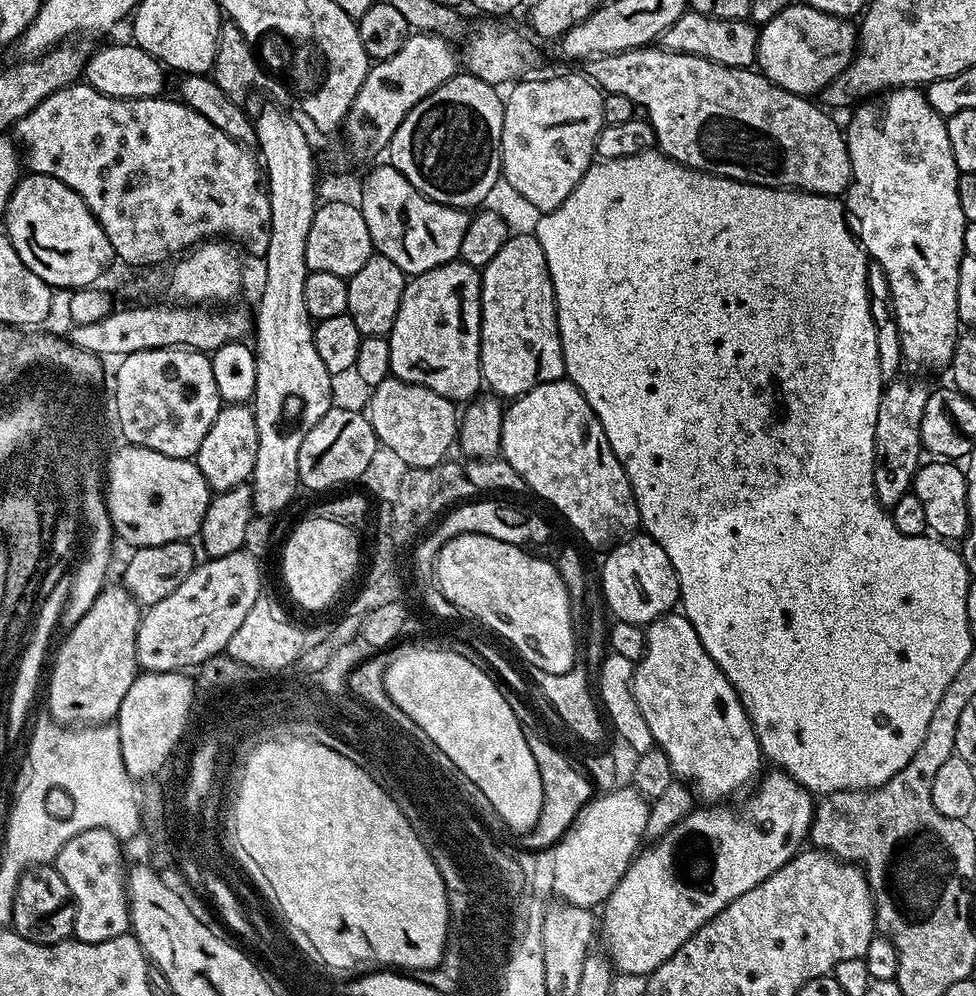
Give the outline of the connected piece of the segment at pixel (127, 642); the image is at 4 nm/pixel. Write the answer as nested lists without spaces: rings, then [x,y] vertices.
[[[105,586],[82,620],[66,632],[48,680],[51,719],[65,726],[99,726],[115,721],[122,698],[136,680],[136,639],[141,605],[123,586]]]

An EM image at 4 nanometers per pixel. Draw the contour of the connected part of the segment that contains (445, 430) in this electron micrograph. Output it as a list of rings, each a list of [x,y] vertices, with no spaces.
[[[389,375],[377,388],[371,389],[366,415],[373,427],[379,443],[389,448],[408,468],[429,468],[435,464],[445,463],[447,454],[458,440],[458,408],[455,403],[442,394],[434,394],[426,386],[418,386],[410,382],[402,382],[397,376]]]

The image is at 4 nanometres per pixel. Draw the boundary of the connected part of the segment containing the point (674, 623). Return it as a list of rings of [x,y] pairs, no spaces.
[[[679,611],[668,612],[647,625],[644,653],[634,664],[632,693],[638,702],[638,710],[642,710],[642,718],[646,718],[646,726],[650,726],[655,747],[661,748],[670,762],[673,777],[687,782],[693,793],[704,799],[701,801],[727,801],[724,800],[727,796],[742,791],[761,775],[760,740],[756,737],[752,721],[748,719],[748,711],[726,674],[722,674],[714,658],[706,654],[706,646],[702,646],[694,626]]]

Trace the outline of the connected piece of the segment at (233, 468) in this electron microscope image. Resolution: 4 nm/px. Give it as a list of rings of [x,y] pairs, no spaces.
[[[224,404],[214,426],[206,430],[202,446],[198,446],[195,462],[202,470],[208,487],[213,493],[225,492],[239,484],[248,484],[254,470],[254,458],[258,458],[258,422],[248,404]]]

